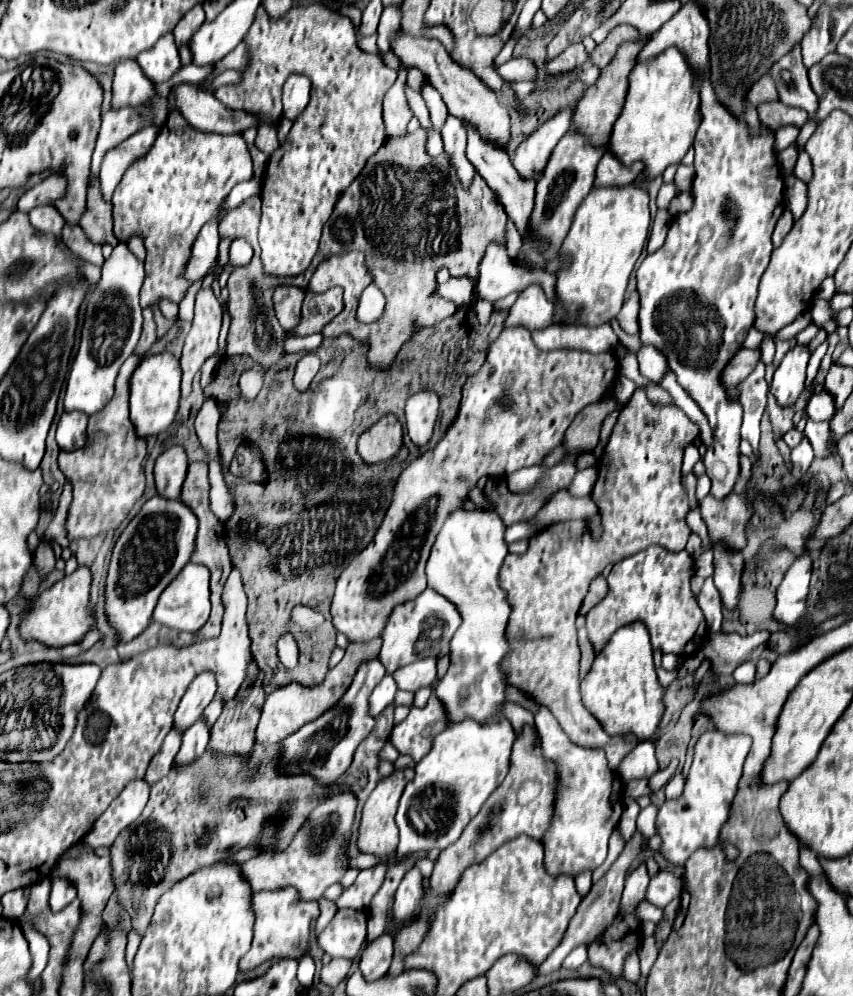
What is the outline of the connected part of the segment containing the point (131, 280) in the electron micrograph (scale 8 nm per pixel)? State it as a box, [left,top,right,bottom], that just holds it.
[64,242,144,414]

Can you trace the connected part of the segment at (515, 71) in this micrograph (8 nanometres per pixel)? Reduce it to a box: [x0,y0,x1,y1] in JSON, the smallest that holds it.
[498,58,538,82]

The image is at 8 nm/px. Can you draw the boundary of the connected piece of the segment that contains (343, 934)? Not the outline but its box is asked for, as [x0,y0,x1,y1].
[318,910,366,960]

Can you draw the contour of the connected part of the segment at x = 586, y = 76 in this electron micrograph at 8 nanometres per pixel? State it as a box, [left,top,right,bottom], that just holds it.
[574,62,600,86]

